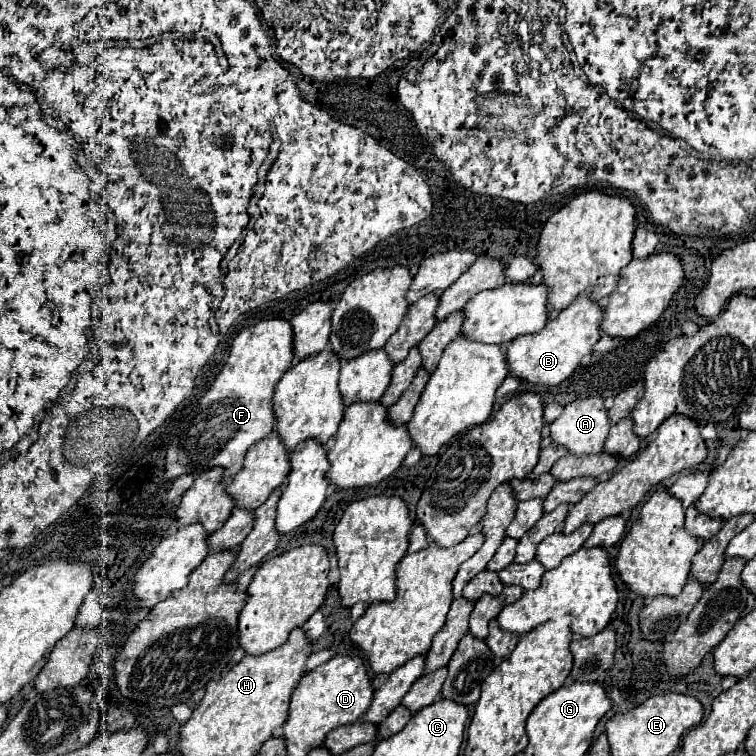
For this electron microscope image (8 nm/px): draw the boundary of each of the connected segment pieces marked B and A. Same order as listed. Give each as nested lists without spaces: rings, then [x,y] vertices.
[[[587,288],[573,304],[561,310],[557,318],[549,320],[549,324],[541,332],[519,336],[517,340],[507,344],[505,354],[509,362],[509,374],[519,376],[531,384],[557,386],[559,382],[563,382],[567,376],[573,374],[581,358],[591,354],[593,346],[599,342],[601,316],[605,316],[605,312],[595,300],[591,300],[591,288]]]
[[[589,396],[583,400],[575,400],[565,406],[563,414],[551,422],[551,438],[555,444],[563,444],[571,454],[597,454],[603,450],[605,436],[609,434],[611,420],[601,396]]]

